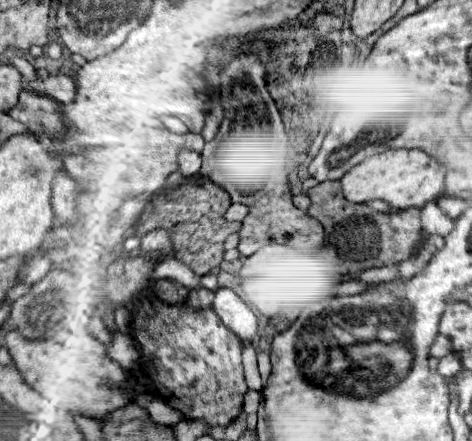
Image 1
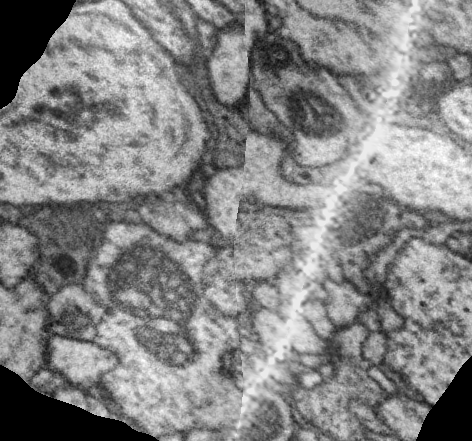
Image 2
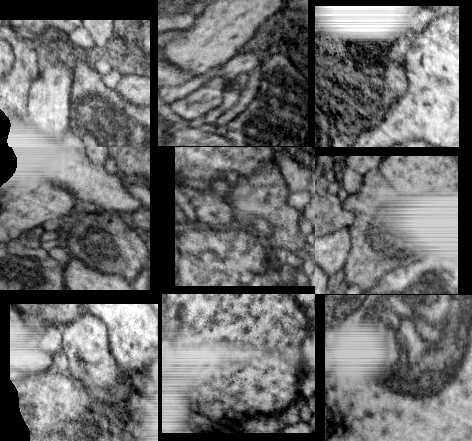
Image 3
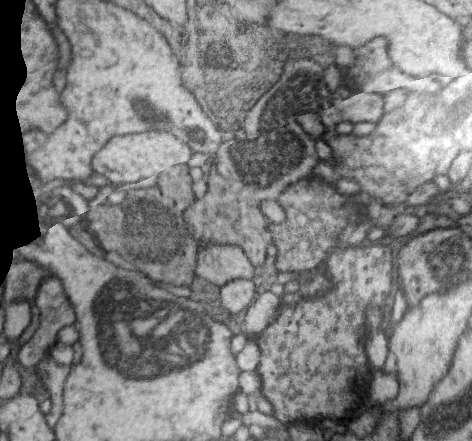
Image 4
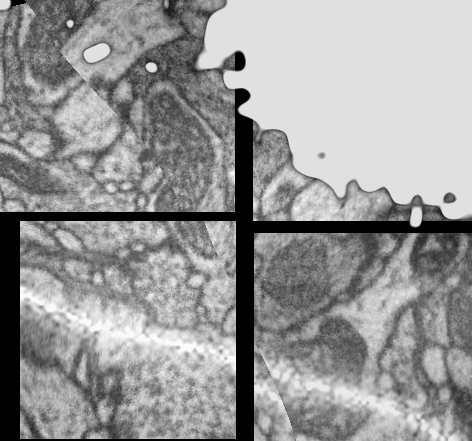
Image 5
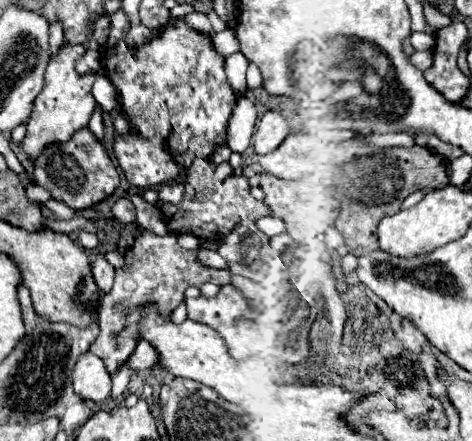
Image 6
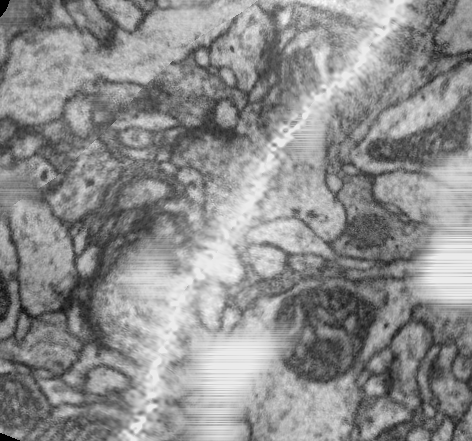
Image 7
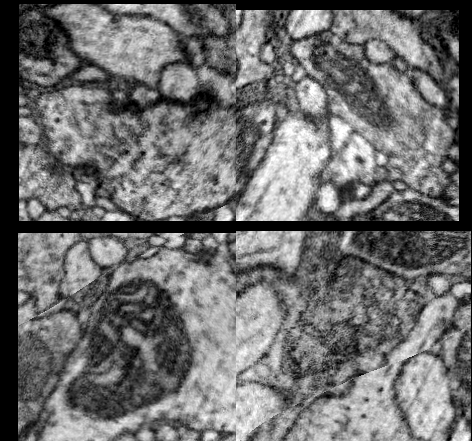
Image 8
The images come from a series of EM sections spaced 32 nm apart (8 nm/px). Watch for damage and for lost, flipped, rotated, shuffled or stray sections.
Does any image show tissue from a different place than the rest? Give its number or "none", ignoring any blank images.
2

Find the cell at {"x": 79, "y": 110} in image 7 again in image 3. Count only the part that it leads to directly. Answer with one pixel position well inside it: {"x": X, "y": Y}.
{"x": 96, "y": 147}

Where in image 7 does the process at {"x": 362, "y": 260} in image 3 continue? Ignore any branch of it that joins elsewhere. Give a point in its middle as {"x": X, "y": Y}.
{"x": 374, "y": 232}

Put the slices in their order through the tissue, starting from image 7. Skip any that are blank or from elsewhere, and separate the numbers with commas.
7, 1, 6, 4, 5, 8, 3

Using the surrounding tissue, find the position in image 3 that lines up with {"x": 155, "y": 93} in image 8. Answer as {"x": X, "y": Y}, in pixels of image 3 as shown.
{"x": 172, "y": 337}

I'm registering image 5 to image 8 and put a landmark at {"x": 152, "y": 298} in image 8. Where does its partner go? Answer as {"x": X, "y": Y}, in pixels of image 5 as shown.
{"x": 293, "y": 408}

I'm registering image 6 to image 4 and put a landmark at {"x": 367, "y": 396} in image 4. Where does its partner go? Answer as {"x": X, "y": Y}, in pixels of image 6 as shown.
{"x": 96, "y": 50}

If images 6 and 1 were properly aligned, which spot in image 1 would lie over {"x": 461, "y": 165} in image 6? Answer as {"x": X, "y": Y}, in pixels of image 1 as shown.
{"x": 435, "y": 224}

